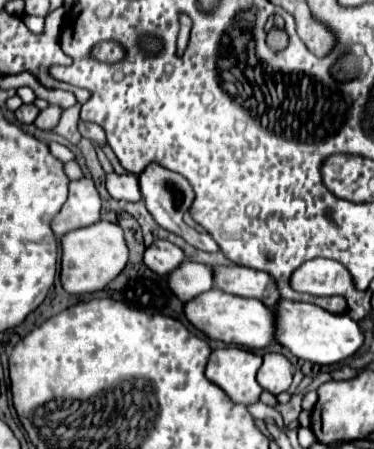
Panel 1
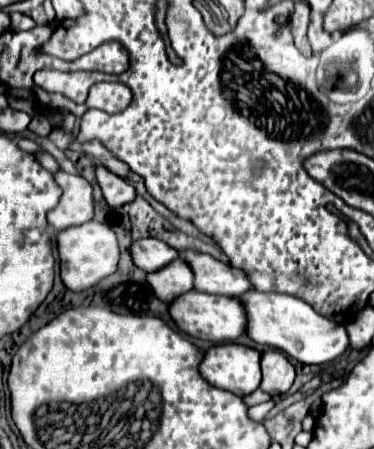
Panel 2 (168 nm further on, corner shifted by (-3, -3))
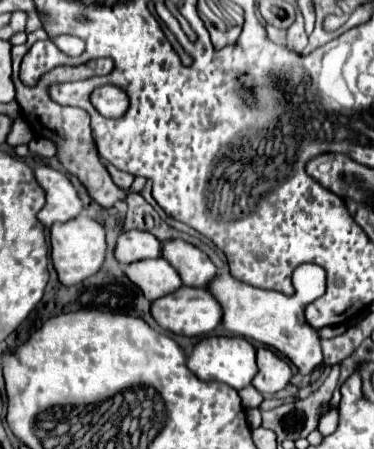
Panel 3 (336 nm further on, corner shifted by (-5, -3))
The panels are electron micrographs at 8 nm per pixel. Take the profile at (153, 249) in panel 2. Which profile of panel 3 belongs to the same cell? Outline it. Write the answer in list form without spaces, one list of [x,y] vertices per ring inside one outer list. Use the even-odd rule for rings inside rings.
[[[128,230],[118,236],[114,256],[120,264],[130,264],[144,258],[158,258],[160,248],[162,244],[150,232]]]

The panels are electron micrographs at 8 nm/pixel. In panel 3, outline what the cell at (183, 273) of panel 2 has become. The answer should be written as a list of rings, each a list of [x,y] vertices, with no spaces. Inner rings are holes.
[[[144,258],[142,262],[132,262],[124,268],[124,274],[150,302],[172,294],[182,286],[178,272],[164,258]]]

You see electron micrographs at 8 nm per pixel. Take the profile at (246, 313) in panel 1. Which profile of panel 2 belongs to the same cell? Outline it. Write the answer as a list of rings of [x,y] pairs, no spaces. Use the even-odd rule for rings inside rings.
[[[192,290],[188,294],[182,294],[182,298],[176,298],[170,304],[170,316],[174,318],[176,326],[186,334],[190,334],[192,338],[210,340],[214,344],[238,342],[242,336],[246,336],[246,330],[248,330],[248,314],[244,304],[238,298],[212,296],[198,290]]]

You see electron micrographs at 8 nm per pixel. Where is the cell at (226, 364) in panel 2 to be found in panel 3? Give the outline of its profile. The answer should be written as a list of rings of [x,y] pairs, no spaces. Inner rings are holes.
[[[206,336],[206,338],[202,338],[194,346],[194,350],[188,354],[186,364],[200,380],[224,382],[224,384],[228,384],[236,390],[246,388],[258,372],[258,368],[256,368],[256,350],[248,340],[244,340],[240,336],[232,336],[232,338],[230,336]]]

